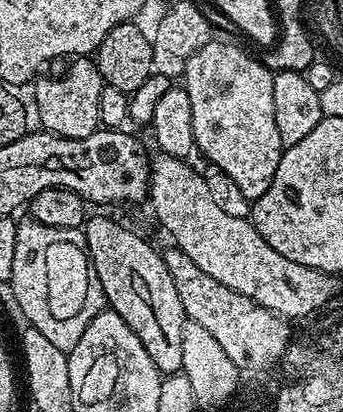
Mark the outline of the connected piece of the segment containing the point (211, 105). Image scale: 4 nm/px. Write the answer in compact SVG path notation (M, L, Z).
M212 38L207 44L201 46L199 52L194 53L187 62L187 68L181 77L182 87L187 89L189 94L189 103L193 106L193 138L195 139L196 149L211 164L216 164L229 179L235 183L235 188L241 195L247 199L247 202L253 202L257 198L261 198L261 194L265 194L265 190L269 190L269 182L273 182L273 174L277 174L277 166L283 157L283 143L281 142L281 134L277 134L277 121L273 118L273 74L264 66L262 59L250 56L247 52L242 52L235 44L226 44L223 40Z

